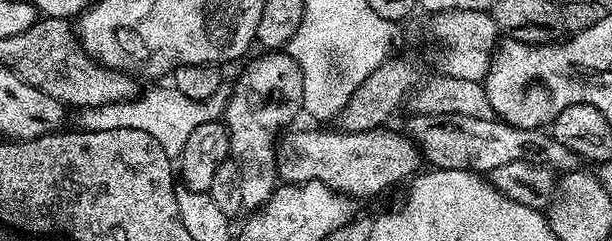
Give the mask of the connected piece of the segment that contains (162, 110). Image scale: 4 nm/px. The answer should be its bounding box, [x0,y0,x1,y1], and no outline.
[80,87,227,159]

